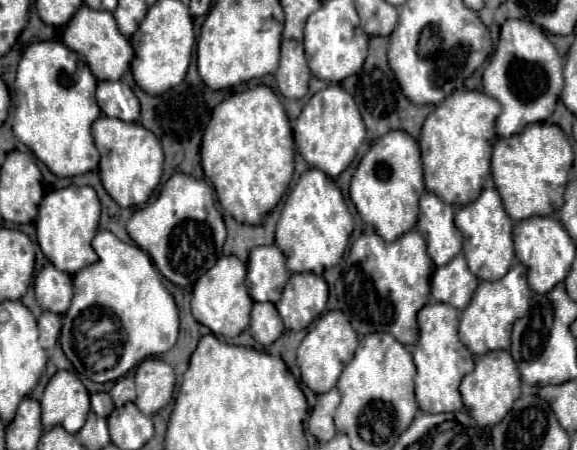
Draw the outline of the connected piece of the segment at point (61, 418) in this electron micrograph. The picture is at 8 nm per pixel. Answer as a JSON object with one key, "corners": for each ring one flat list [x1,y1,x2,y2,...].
{"corners":[[58,371,50,379,40,403,44,431,62,425,68,433,78,433,90,411,90,395,70,371]]}

